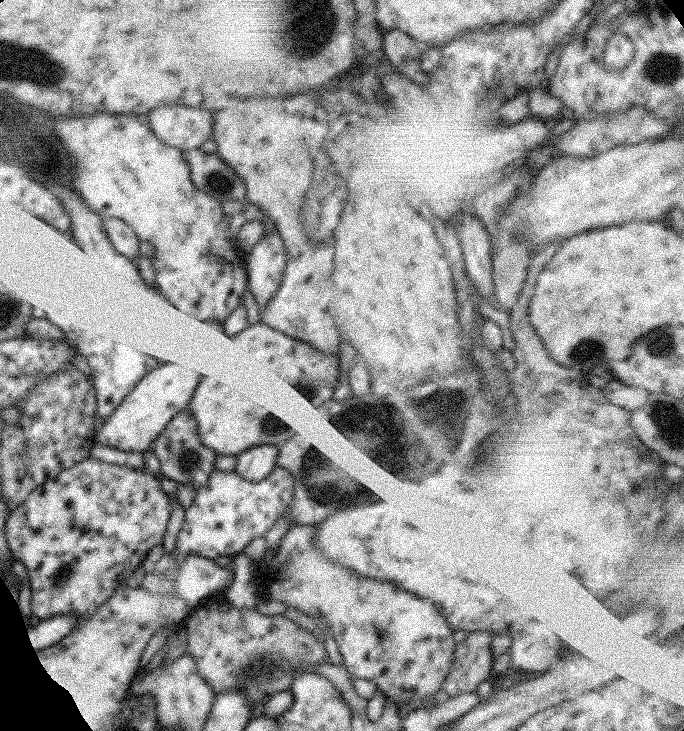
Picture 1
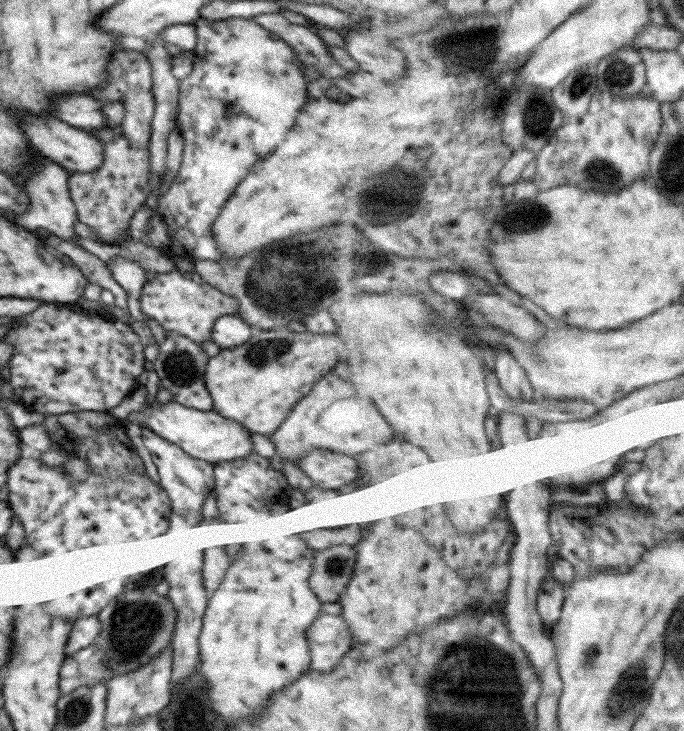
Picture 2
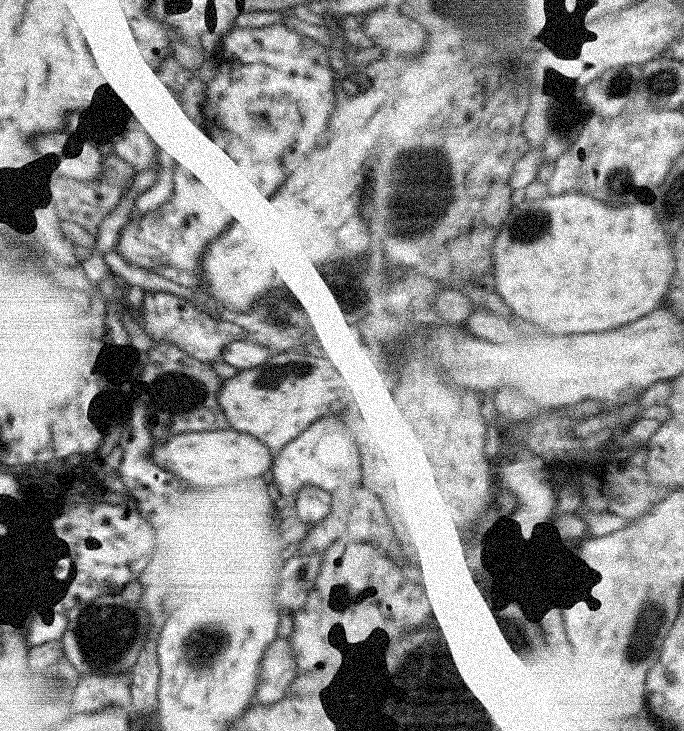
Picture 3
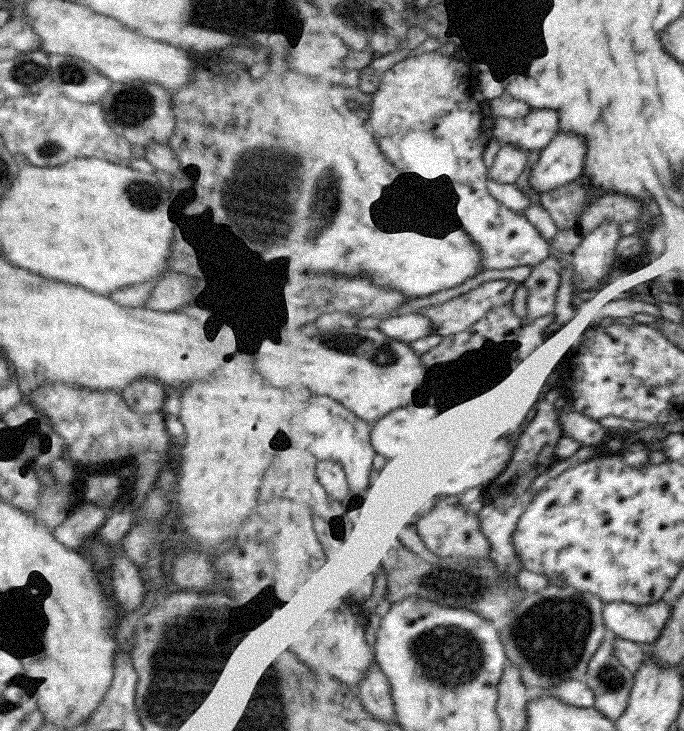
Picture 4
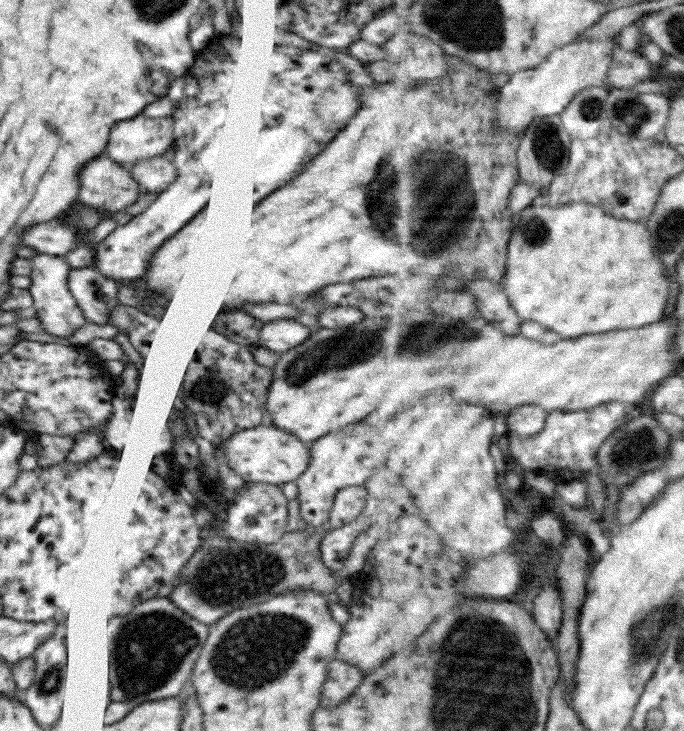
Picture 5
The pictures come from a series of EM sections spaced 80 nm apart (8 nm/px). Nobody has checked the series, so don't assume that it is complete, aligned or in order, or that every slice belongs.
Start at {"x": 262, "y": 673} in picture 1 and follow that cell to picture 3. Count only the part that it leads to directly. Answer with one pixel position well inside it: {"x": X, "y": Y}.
{"x": 80, "y": 202}

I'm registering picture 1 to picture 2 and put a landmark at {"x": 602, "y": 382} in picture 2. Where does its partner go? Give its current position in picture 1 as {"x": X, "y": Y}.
{"x": 551, "y": 189}

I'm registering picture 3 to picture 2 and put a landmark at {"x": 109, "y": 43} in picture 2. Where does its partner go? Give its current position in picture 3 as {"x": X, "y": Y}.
{"x": 140, "y": 35}

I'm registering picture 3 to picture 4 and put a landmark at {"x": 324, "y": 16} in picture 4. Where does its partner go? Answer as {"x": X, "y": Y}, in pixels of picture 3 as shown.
{"x": 395, "y": 1}

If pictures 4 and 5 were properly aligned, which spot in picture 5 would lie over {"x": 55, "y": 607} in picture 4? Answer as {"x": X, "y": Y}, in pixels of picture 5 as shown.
{"x": 616, "y": 628}

